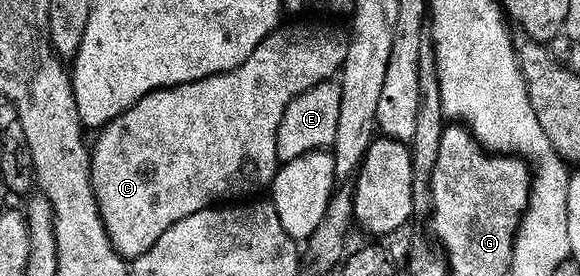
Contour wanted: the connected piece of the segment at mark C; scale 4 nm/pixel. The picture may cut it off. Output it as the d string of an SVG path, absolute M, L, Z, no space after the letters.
M287 26L275 31L266 38L245 60L243 66L236 70L230 70L228 74L214 74L212 78L203 78L200 82L190 82L184 86L171 86L166 90L154 90L151 94L146 94L133 108L129 108L123 114L117 116L108 126L104 126L98 131L96 142L93 142L93 153L91 156L91 171L95 183L95 193L99 196L99 210L103 213L103 223L107 226L107 231L111 237L111 242L115 245L121 257L125 260L140 258L169 228L173 228L183 218L193 216L197 212L208 209L212 204L219 204L223 197L230 192L235 200L243 200L246 194L255 194L258 190L263 190L272 185L276 174L281 169L281 163L277 156L277 132L281 128L281 120L285 120L285 112L289 104L297 96L309 92L317 84L330 82L342 71L345 60L349 56L349 44L351 39L348 31L338 30L335 26Z

